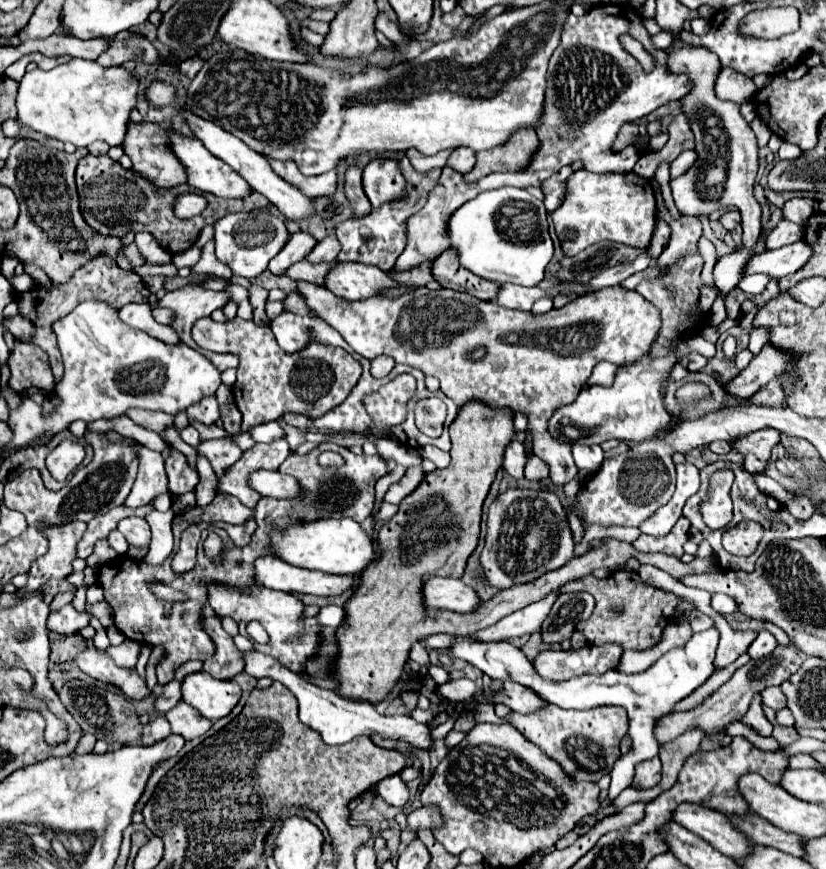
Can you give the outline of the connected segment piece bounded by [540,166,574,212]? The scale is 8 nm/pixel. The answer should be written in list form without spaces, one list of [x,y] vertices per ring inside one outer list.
[[[564,166],[562,170],[558,170],[554,176],[550,176],[548,180],[542,182],[542,192],[544,192],[544,206],[548,212],[554,212],[566,194],[566,178],[572,174],[574,170],[570,166]]]

